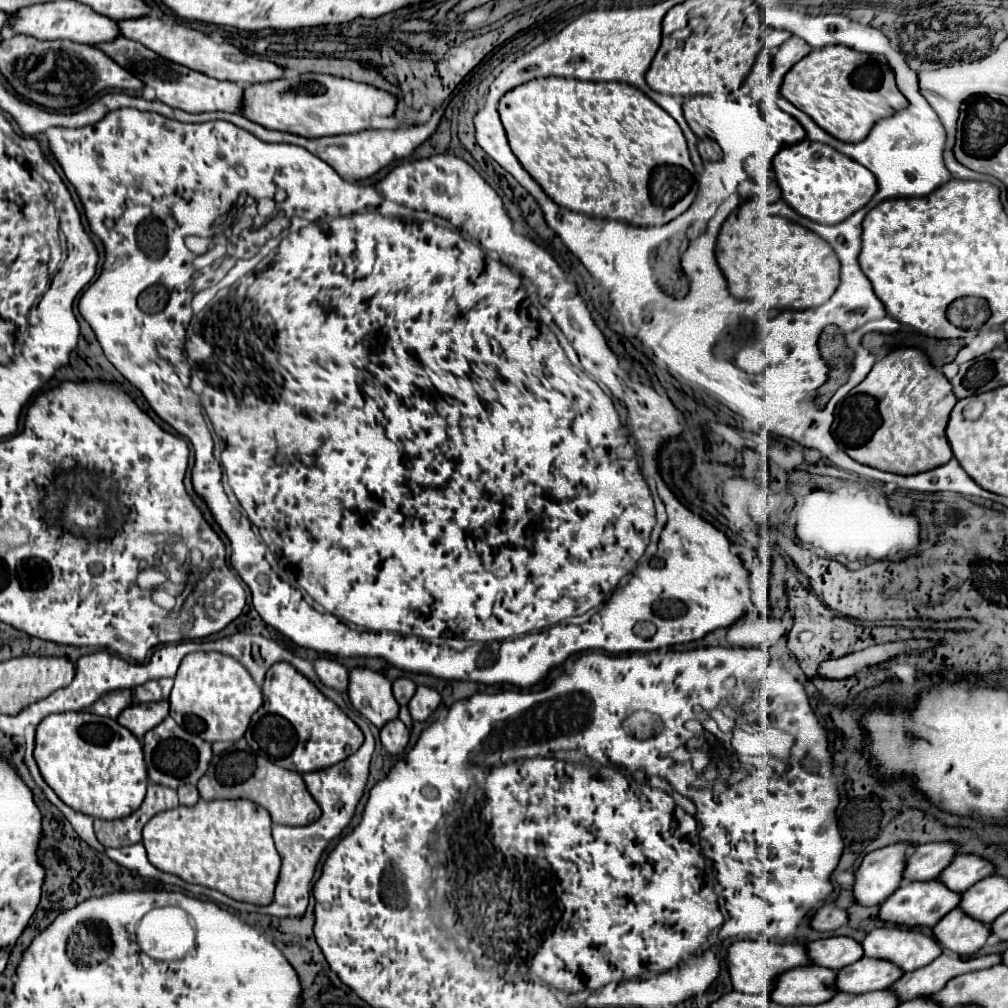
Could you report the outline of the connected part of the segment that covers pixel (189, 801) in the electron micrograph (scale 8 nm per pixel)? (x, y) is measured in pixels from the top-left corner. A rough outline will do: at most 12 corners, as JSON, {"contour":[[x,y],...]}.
{"contour":[[192,784],[178,788],[180,804],[194,806],[200,800],[200,792]]}

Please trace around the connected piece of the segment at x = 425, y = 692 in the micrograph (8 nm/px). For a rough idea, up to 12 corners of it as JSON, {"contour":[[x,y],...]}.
{"contour":[[418,686],[408,702],[412,720],[424,722],[440,704],[440,694]]}

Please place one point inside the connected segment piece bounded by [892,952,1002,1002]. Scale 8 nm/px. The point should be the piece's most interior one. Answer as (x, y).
(927, 980)

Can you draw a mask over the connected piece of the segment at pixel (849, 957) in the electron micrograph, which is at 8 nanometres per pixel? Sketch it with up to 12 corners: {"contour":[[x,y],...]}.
{"contour":[[842,936],[808,944],[818,966],[842,970],[864,956]]}

